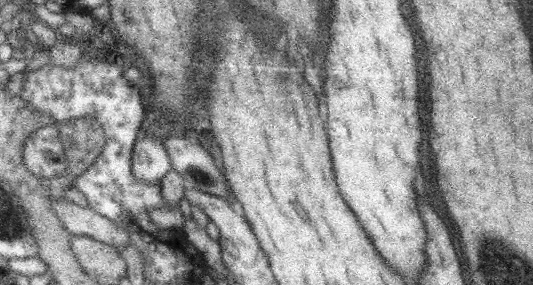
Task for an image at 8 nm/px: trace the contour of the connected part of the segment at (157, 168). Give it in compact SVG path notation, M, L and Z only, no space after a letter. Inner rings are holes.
M140 137L131 156L132 173L136 180L156 184L171 169L171 162L158 137Z

